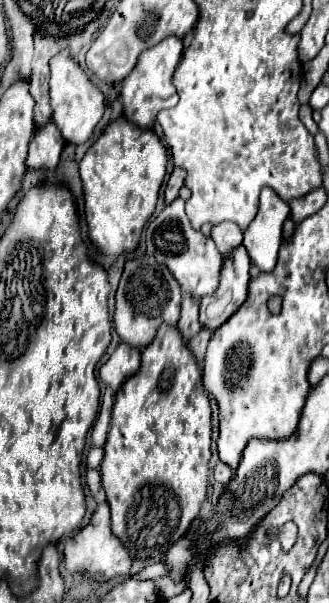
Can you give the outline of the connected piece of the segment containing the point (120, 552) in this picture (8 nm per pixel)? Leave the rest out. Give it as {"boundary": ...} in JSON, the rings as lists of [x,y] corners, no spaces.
{"boundary":[[[100,502],[88,522],[88,526],[84,526],[76,536],[72,536],[66,542],[64,548],[64,566],[66,570],[72,572],[86,572],[90,574],[96,582],[108,582],[116,576],[128,576],[130,574],[130,564],[132,558],[126,552],[124,544],[112,534],[110,530],[110,510],[106,502]]]}

